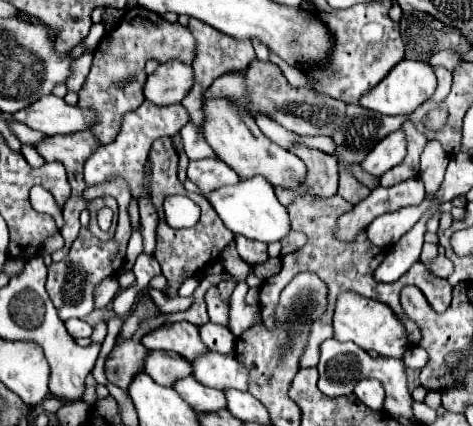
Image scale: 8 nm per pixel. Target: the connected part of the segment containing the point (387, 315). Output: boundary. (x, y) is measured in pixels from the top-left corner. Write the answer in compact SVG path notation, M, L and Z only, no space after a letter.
M341 293L333 315L333 327L337 341L353 341L365 351L377 351L381 357L403 357L409 349L405 327L393 309L381 301L373 301L357 293Z

